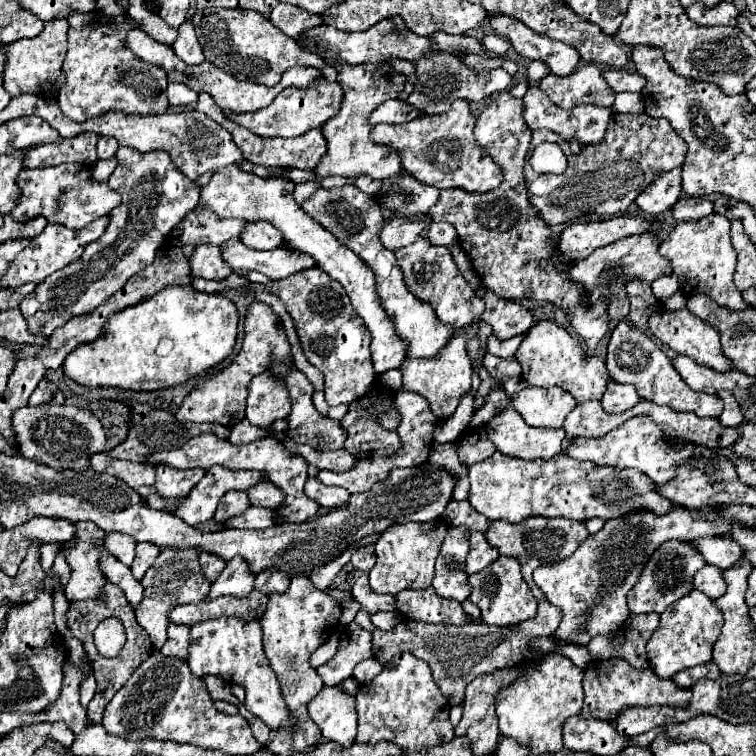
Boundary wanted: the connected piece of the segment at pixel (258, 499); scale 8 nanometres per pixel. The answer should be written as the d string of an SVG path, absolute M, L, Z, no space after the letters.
M261 481L261 483L253 485L251 489L247 489L247 497L249 497L251 505L267 507L267 509L277 507L283 501L283 493L279 491L279 487L271 485L269 481Z

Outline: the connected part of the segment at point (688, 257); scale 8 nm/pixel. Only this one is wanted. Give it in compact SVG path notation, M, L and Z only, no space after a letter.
M715 213L699 221L679 223L671 231L671 235L661 243L659 253L671 261L673 273L679 277L679 285L685 295L705 293L717 305L727 307L731 311L741 311L747 307L747 303L743 303L741 291L733 283L737 255L731 245L729 227L731 227L729 219L723 215L715 215Z

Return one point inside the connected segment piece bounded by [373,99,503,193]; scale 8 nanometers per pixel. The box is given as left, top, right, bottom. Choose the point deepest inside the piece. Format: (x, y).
(440, 150)

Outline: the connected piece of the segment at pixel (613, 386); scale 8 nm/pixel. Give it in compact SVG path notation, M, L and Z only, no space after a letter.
M609 379L607 391L605 391L603 399L601 399L603 409L607 413L623 413L623 411L631 409L637 401L639 401L639 395L637 395L635 387L621 385L621 383L613 381L613 379Z

